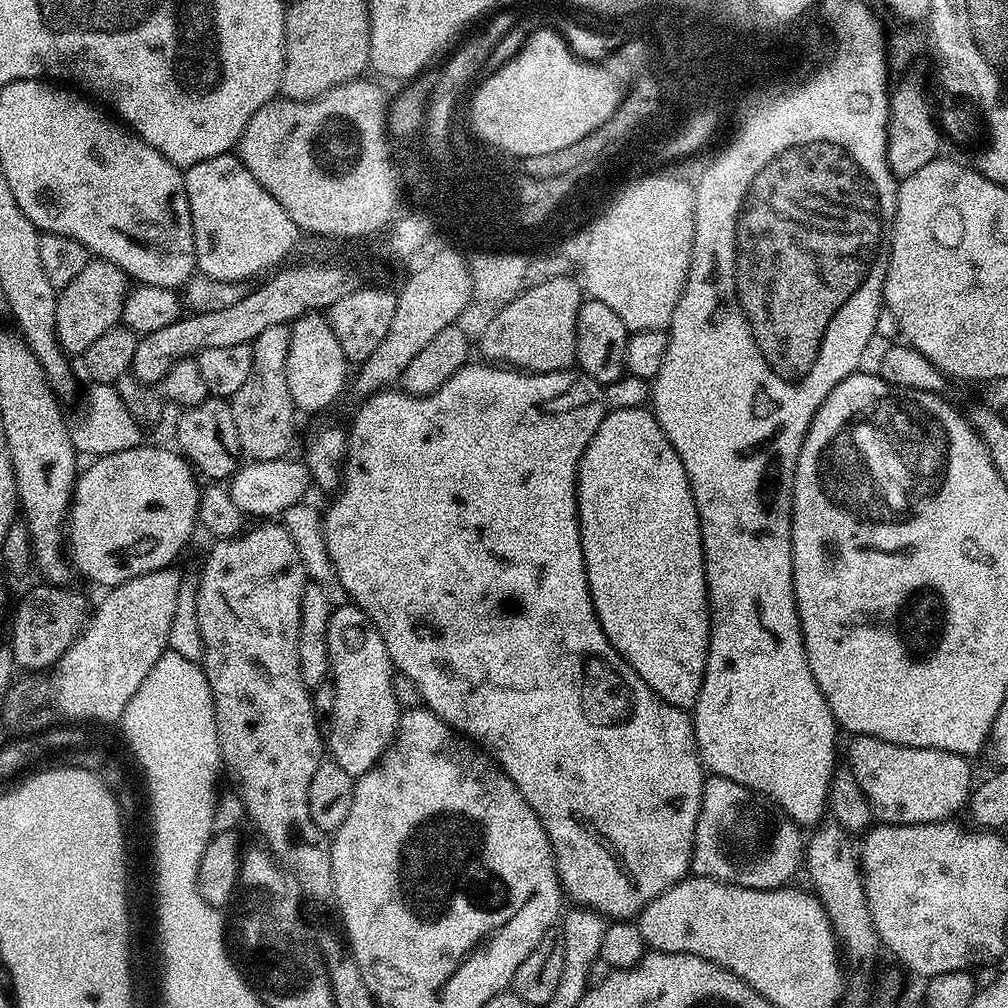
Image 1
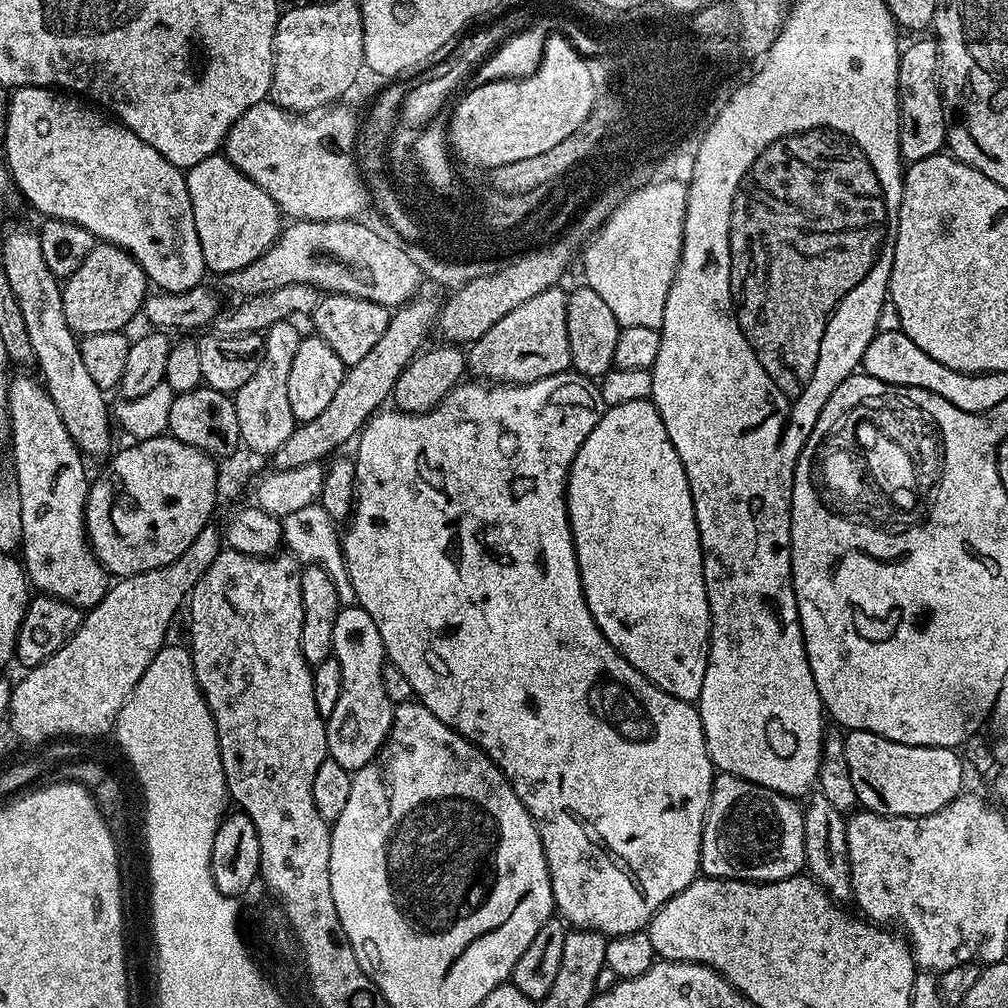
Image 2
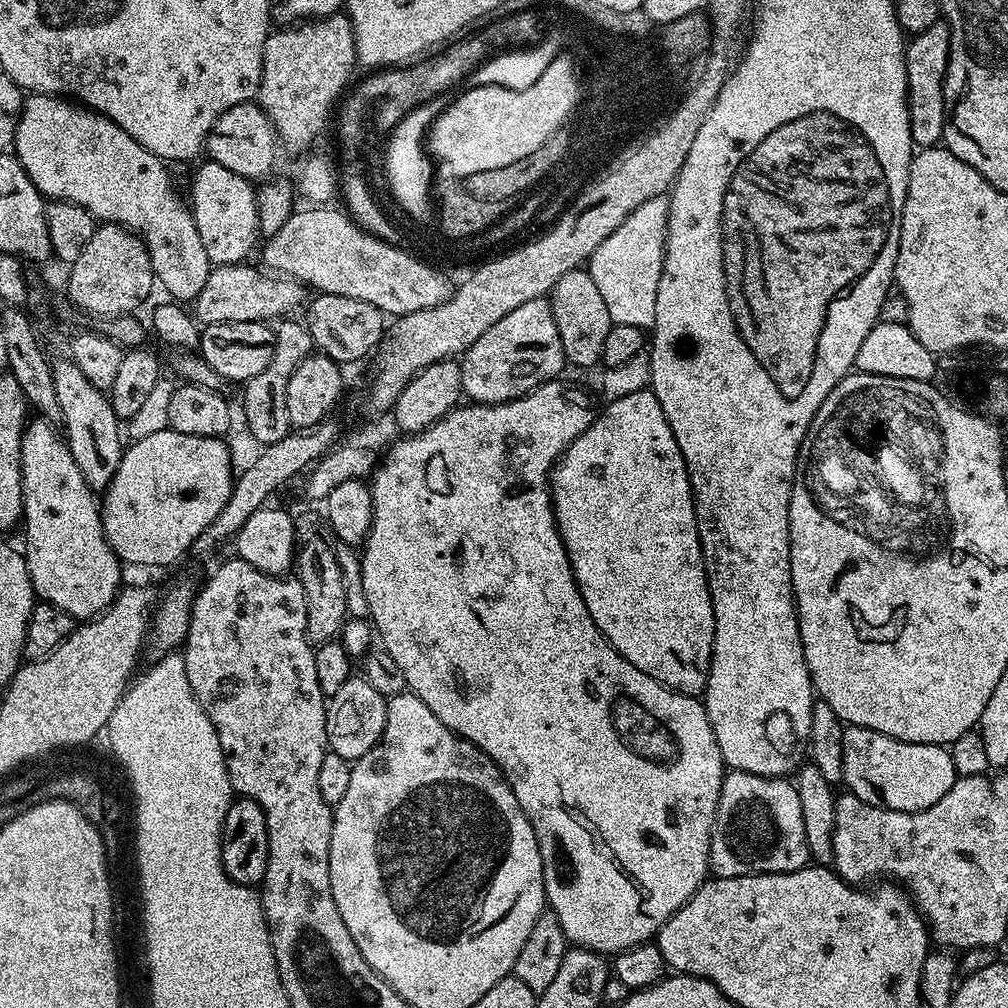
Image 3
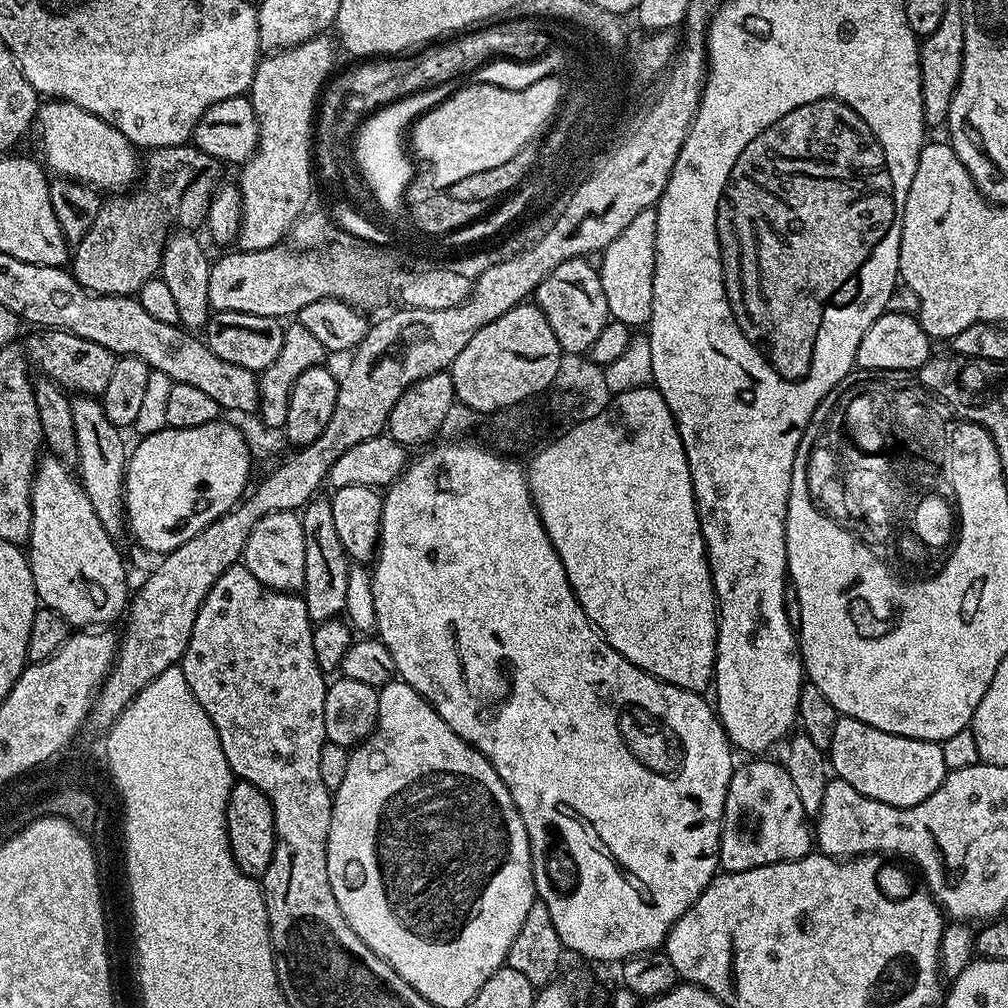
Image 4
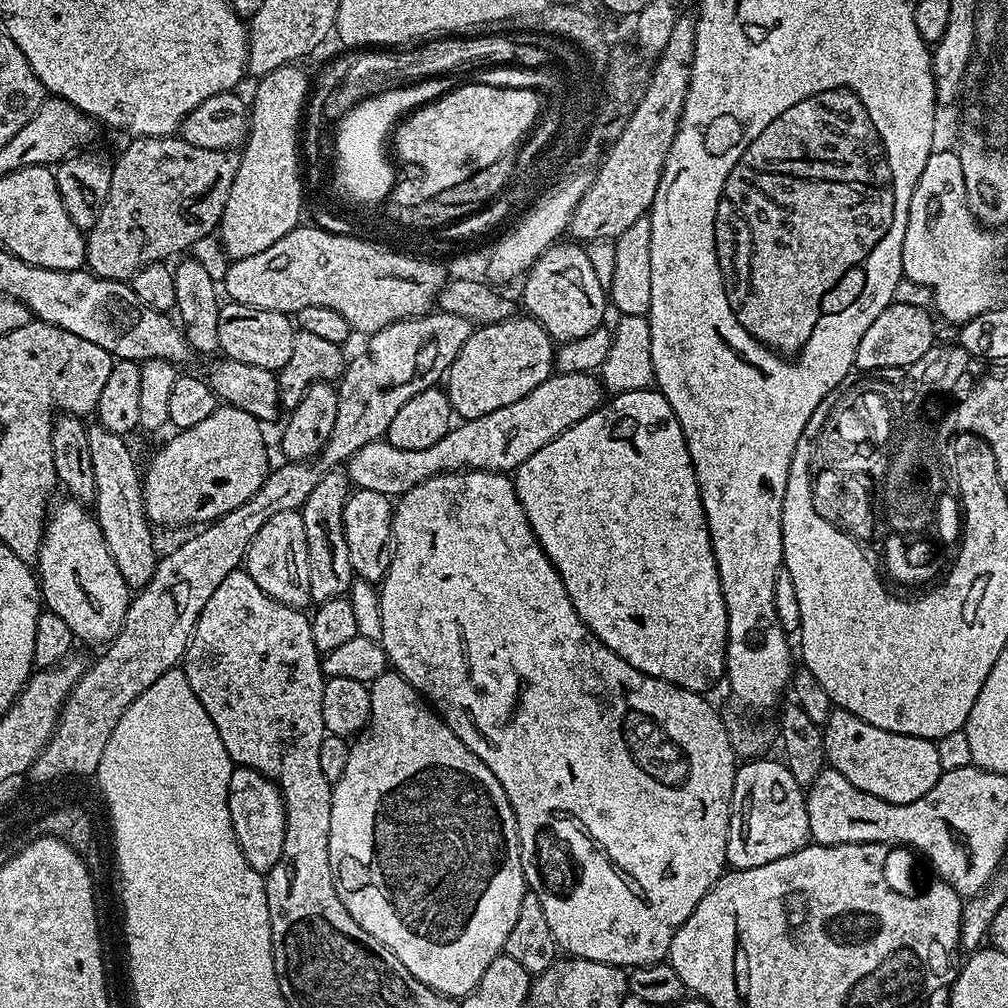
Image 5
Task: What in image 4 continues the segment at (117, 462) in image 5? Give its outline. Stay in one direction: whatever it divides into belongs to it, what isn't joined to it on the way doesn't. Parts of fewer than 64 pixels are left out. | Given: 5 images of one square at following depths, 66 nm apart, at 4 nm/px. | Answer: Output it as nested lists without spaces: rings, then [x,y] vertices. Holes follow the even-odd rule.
[[[83,394],[72,400],[74,414],[74,430],[78,438],[78,479],[84,493],[90,498],[90,506],[94,506],[94,514],[98,514],[98,522],[106,526],[113,538],[125,535],[126,520],[124,517],[124,471],[128,469],[129,449],[124,449],[121,429],[106,418],[106,410],[99,399]]]

